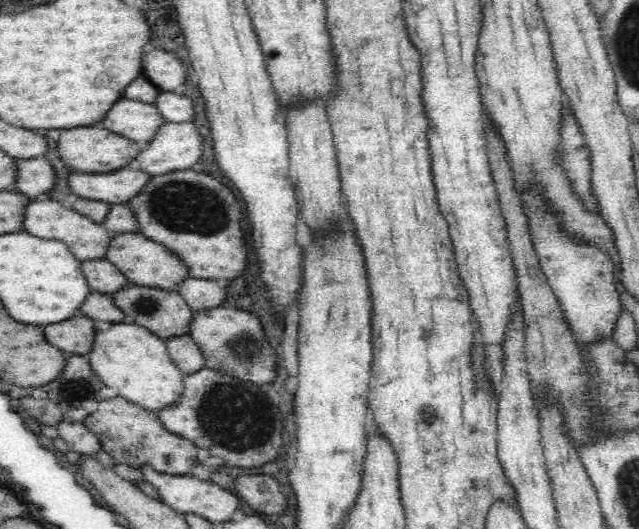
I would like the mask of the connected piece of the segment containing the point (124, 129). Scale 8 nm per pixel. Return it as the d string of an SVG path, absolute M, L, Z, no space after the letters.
M119 99L99 123L103 129L133 141L151 141L155 130L165 121L153 104Z

